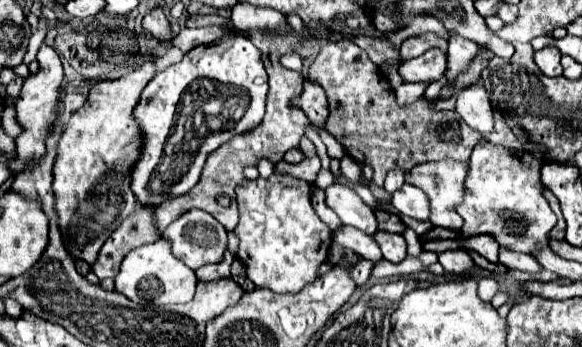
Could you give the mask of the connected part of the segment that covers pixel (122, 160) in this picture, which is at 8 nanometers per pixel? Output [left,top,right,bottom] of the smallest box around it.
[53,60,155,264]

